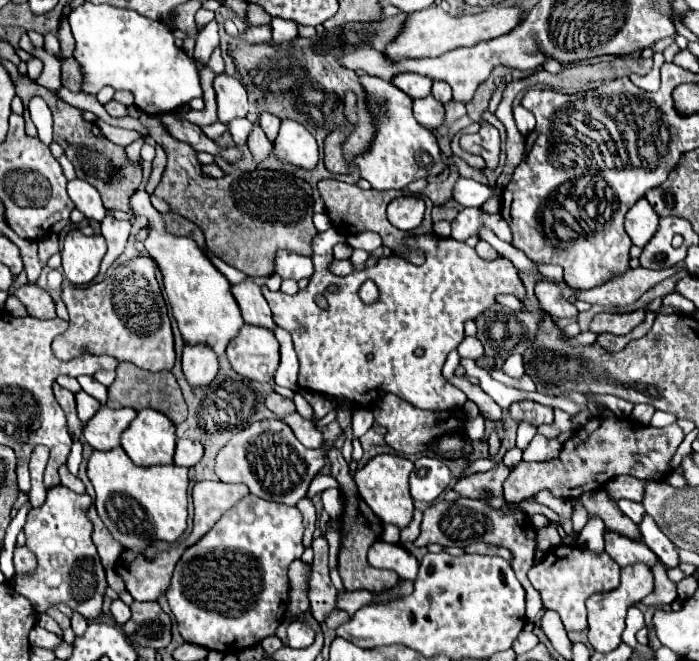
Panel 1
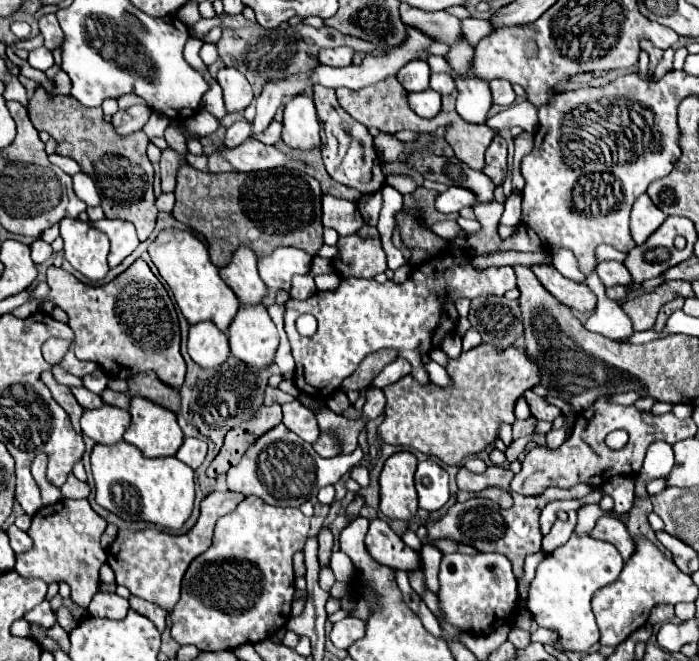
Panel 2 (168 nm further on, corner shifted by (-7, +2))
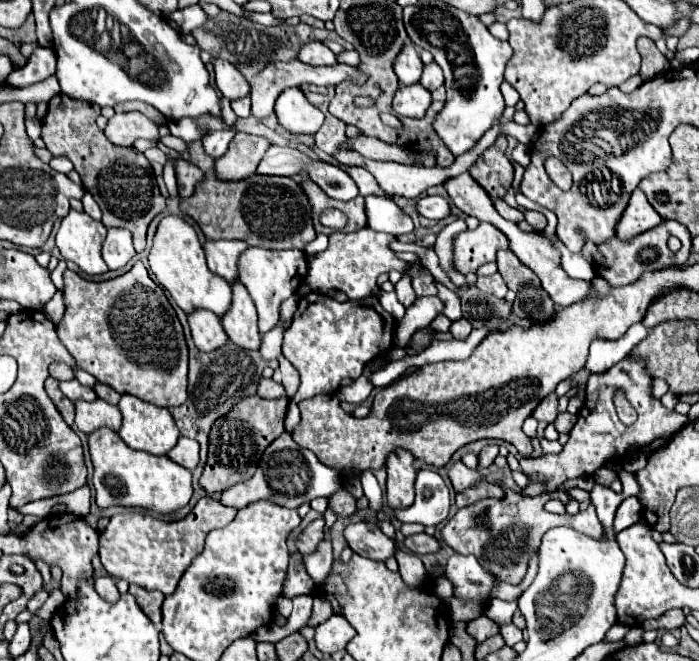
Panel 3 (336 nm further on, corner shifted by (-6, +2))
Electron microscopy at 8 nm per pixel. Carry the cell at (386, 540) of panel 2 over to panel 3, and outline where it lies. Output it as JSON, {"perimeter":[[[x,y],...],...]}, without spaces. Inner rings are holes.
{"perimeter":[[[360,521],[348,525],[344,529],[344,537],[354,553],[374,561],[386,561],[396,553],[394,541],[386,537],[374,521]]]}

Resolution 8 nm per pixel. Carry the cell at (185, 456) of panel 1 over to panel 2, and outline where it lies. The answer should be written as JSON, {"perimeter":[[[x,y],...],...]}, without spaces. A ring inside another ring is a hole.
{"perimeter":[[[187,437],[187,439],[183,441],[183,445],[179,447],[179,451],[177,451],[175,457],[177,457],[179,461],[187,463],[191,469],[197,469],[197,467],[203,463],[205,455],[207,455],[207,443],[201,441],[201,439]]]}

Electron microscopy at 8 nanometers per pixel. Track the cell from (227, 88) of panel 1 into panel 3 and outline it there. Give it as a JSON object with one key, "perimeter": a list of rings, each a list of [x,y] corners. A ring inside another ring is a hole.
{"perimeter":[[[214,59],[214,75],[216,75],[216,87],[226,99],[240,99],[250,93],[244,75],[224,59]]]}

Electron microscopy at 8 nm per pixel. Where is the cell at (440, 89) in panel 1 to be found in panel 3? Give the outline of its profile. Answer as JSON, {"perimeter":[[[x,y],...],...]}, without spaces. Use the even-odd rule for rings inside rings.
{"perimeter":[[[430,63],[430,65],[424,65],[424,73],[420,77],[420,85],[424,85],[428,91],[434,91],[438,87],[444,85],[444,77],[442,77],[442,69],[438,67],[438,63]]]}

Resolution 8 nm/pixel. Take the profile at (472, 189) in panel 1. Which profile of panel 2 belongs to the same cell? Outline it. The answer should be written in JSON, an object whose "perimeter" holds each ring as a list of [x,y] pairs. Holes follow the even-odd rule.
{"perimeter":[[[449,187],[445,193],[441,193],[437,197],[437,203],[435,207],[441,211],[441,213],[457,213],[461,211],[463,207],[467,205],[473,205],[477,199],[475,199],[475,193],[467,191],[465,187]]]}

